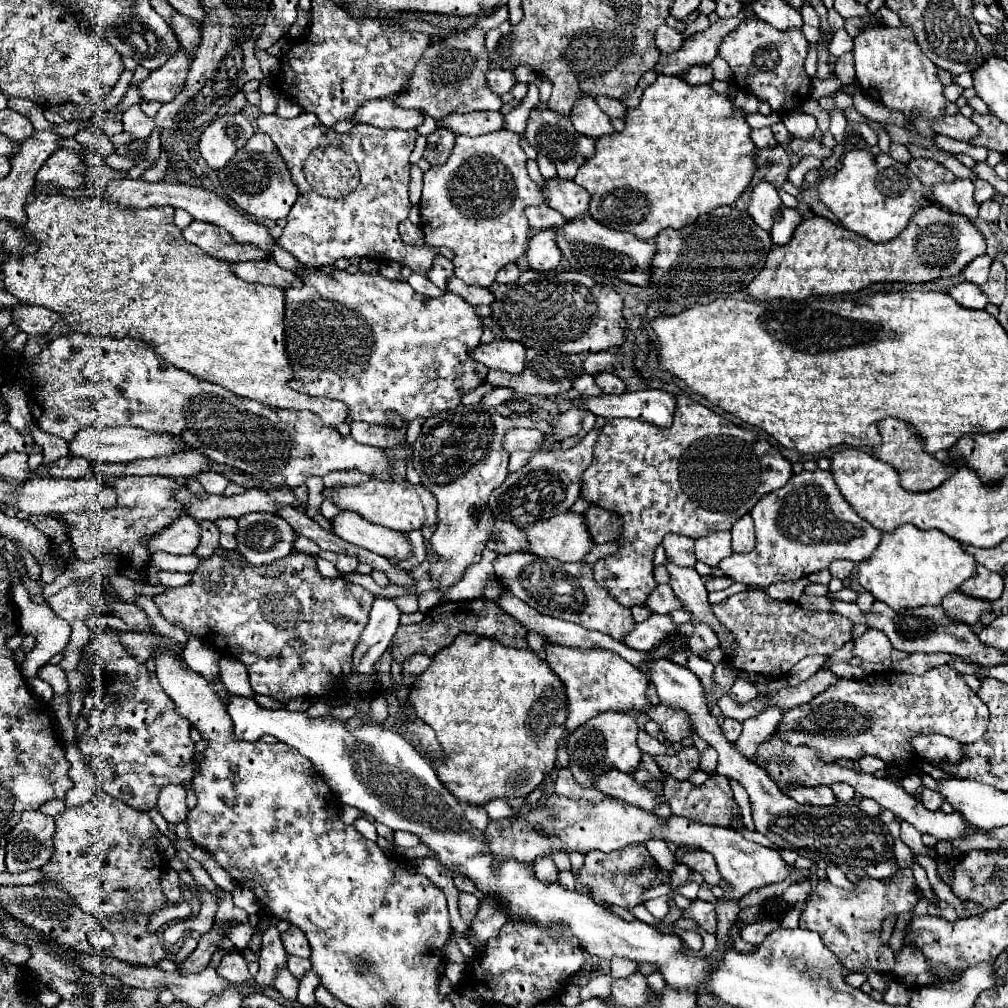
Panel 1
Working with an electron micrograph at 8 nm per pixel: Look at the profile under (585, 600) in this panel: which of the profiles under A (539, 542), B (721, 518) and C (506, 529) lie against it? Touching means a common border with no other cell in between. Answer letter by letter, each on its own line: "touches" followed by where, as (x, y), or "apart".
A: touches (552, 557)
B: touches (606, 590)
C: touches (511, 552)

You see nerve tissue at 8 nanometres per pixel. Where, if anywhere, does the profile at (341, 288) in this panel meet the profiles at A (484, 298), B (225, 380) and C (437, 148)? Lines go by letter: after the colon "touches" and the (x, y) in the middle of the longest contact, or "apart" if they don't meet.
A: touches (461, 297)
B: touches (292, 370)
C: apart

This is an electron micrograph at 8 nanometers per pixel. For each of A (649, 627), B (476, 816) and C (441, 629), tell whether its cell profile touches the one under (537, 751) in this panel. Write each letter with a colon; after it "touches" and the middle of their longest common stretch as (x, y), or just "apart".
A: apart
B: touches (473, 805)
C: touches (480, 636)

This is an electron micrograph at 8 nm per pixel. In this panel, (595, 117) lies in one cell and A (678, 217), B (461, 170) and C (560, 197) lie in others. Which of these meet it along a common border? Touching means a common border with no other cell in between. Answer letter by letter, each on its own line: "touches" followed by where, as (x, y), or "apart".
A: touches (604, 134)
B: apart
C: apart

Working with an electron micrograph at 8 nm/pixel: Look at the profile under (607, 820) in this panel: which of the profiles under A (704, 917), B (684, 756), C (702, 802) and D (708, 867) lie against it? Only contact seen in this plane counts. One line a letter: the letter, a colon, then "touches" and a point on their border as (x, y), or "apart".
A: touches (715, 918)
B: apart
C: touches (699, 821)
D: touches (709, 854)

